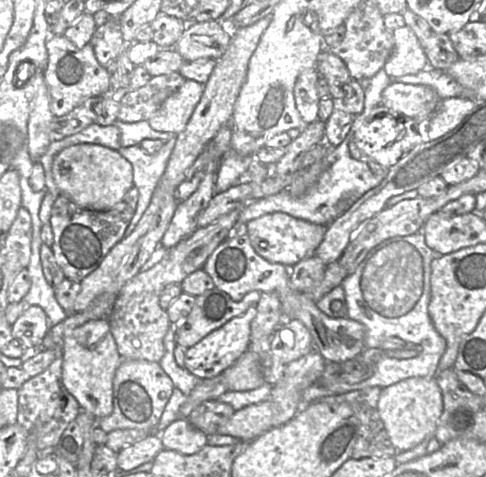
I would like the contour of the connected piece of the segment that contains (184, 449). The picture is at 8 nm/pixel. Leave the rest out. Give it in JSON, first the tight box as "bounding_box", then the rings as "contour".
{"bounding_box":[160,418,207,455],"contour":[[[185,418],[175,420],[160,434],[164,448],[184,455],[199,452],[207,444],[207,437]]]}

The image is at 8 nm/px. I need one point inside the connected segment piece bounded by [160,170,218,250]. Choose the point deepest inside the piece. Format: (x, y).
(184, 221)

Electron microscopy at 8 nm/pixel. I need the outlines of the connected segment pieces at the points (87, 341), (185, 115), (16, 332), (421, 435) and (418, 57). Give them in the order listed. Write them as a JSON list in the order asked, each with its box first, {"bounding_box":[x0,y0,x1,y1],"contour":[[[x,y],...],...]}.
[{"bounding_box":[62,318,121,419],"contour":[[[107,318],[89,321],[63,339],[62,381],[82,410],[100,419],[113,411],[113,381],[121,358]]]},{"bounding_box":[148,79,204,134],"contour":[[[190,79],[171,94],[148,120],[152,129],[179,134],[186,127],[204,92],[204,85]]]},{"bounding_box":[11,306,51,351],"contour":[[[26,306],[23,313],[11,325],[12,334],[28,351],[37,350],[51,324],[44,310],[39,306]]]},{"bounding_box":[378,377,443,451],"contour":[[[411,377],[380,392],[378,412],[392,445],[398,451],[407,451],[420,444],[426,437],[434,437],[443,412],[441,389],[436,377]]]},{"bounding_box":[383,25,429,80],"contour":[[[407,25],[393,31],[394,49],[383,66],[393,80],[408,74],[417,74],[429,67],[428,59],[417,36]]]}]

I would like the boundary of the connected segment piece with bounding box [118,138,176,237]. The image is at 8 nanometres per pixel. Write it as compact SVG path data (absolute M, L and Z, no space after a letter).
M176 138L167 141L155 154L149 154L140 145L120 147L118 152L132 165L133 184L138 190L135 213L125 230L124 237L133 232L145 210L150 204L153 192L162 177Z

